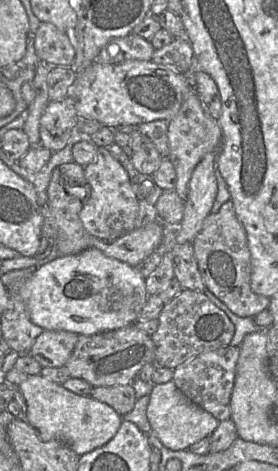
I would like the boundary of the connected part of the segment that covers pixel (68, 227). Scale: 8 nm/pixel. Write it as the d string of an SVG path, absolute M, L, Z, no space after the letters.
M60 167L52 171L47 196L50 212L57 224L56 248L60 256L79 254L90 248L90 238L96 238L85 230L79 217L83 204L91 194L91 186L85 186L85 198L79 200L64 189Z

